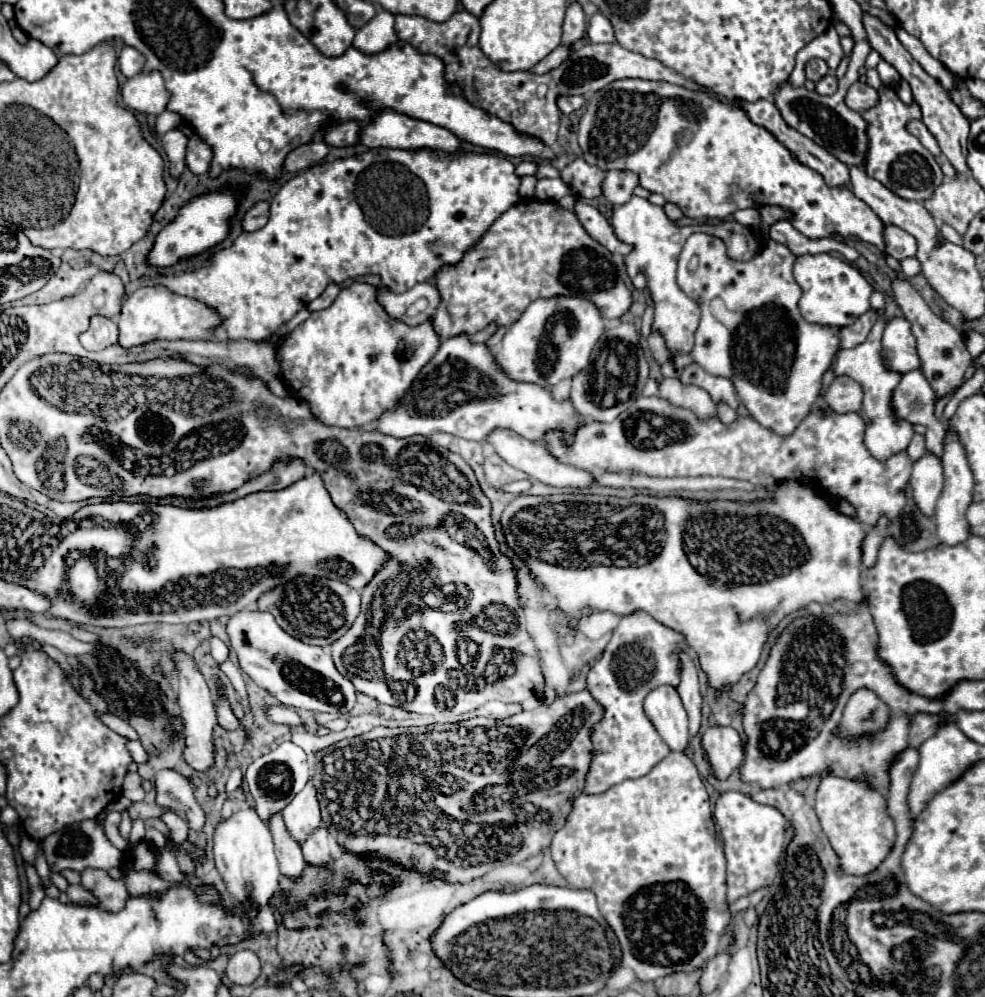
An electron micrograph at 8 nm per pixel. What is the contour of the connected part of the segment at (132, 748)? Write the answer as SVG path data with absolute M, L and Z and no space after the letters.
M126 741L126 747L128 747L128 751L130 751L130 755L132 755L132 759L140 765L140 763L146 763L146 759L148 759L148 755L146 755L146 751L144 751L144 747L138 743L138 741Z

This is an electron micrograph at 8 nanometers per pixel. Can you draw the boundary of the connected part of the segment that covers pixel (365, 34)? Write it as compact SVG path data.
M376 13L360 31L356 31L354 47L366 55L374 55L386 51L398 41L394 33L394 15L392 13Z

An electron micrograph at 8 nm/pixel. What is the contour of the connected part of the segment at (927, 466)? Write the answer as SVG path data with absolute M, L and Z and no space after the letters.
M926 451L918 461L914 461L912 477L910 477L914 501L924 515L928 517L934 515L942 485L944 485L944 475L942 475L940 457Z

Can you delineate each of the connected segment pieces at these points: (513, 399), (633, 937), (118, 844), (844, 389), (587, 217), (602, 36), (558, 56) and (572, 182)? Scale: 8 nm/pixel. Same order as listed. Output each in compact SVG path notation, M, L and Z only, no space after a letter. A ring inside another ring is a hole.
M454 335L442 341L438 353L424 365L418 379L412 383L408 393L404 395L400 407L396 411L386 411L376 423L376 429L380 433L392 435L392 437L410 437L410 435L452 435L452 439L464 437L466 441L476 441L482 447L484 461L492 455L497 455L495 449L487 441L488 435L496 429L510 429L522 435L524 439L532 441L544 441L544 435L552 429L562 433L564 443L572 445L576 431L584 425L584 419L576 413L574 405L568 399L554 399L552 389L548 387L536 387L536 383L516 383L514 379L508 379L504 371L500 371L500 365L496 363L494 355L490 353L490 347L486 343L472 343L470 335Z
M670 753L664 761L660 761L648 775L640 779L628 779L616 787L610 787L604 791L604 795L588 795L580 793L572 801L572 811L560 831L556 831L552 843L550 843L550 853L552 859L558 867L558 871L564 875L570 887L576 889L588 889L594 891L598 897L598 907L602 917L610 923L614 929L620 945L622 945L622 965L630 967L640 981L656 981L672 973L688 973L696 971L696 967L704 967L708 959L720 953L720 947L724 947L724 931L732 923L732 913L730 905L726 901L726 859L724 859L724 849L722 843L718 841L712 811L710 811L710 799L708 791L700 779L700 773L694 765L694 761L686 753Z
M110 811L110 813L108 813L108 817L106 817L106 835L108 835L110 843L112 843L116 849L124 851L124 849L128 847L128 841L122 839L120 833L118 833L120 819L122 819L122 813L118 813L118 811Z
M840 375L840 377L834 377L834 381L822 393L822 399L836 413L850 413L850 411L860 413L862 395L864 395L862 387L854 379Z
M578 201L576 203L576 217L580 219L580 223L588 231L588 235L592 235L592 239L596 239L600 245L604 245L614 255L626 257L632 251L632 245L620 241L614 235L612 225L606 221L606 217L598 209L594 209L594 207Z
M596 11L592 17L590 17L590 23L588 23L588 39L592 43L614 43L614 29L610 25L610 21L600 13Z
M558 45L558 47L556 47L552 53L550 53L550 55L546 55L546 57L542 59L542 61L540 61L540 63L538 63L538 65L536 65L532 71L542 75L542 73L546 73L546 71L550 71L550 69L558 67L558 65L560 65L560 63L562 63L562 61L568 57L570 49L572 49L570 45L568 45L568 47L564 47L564 45Z
M582 157L574 159L570 165L562 169L562 181L580 197L594 199L602 195L604 171L596 165L588 165Z

